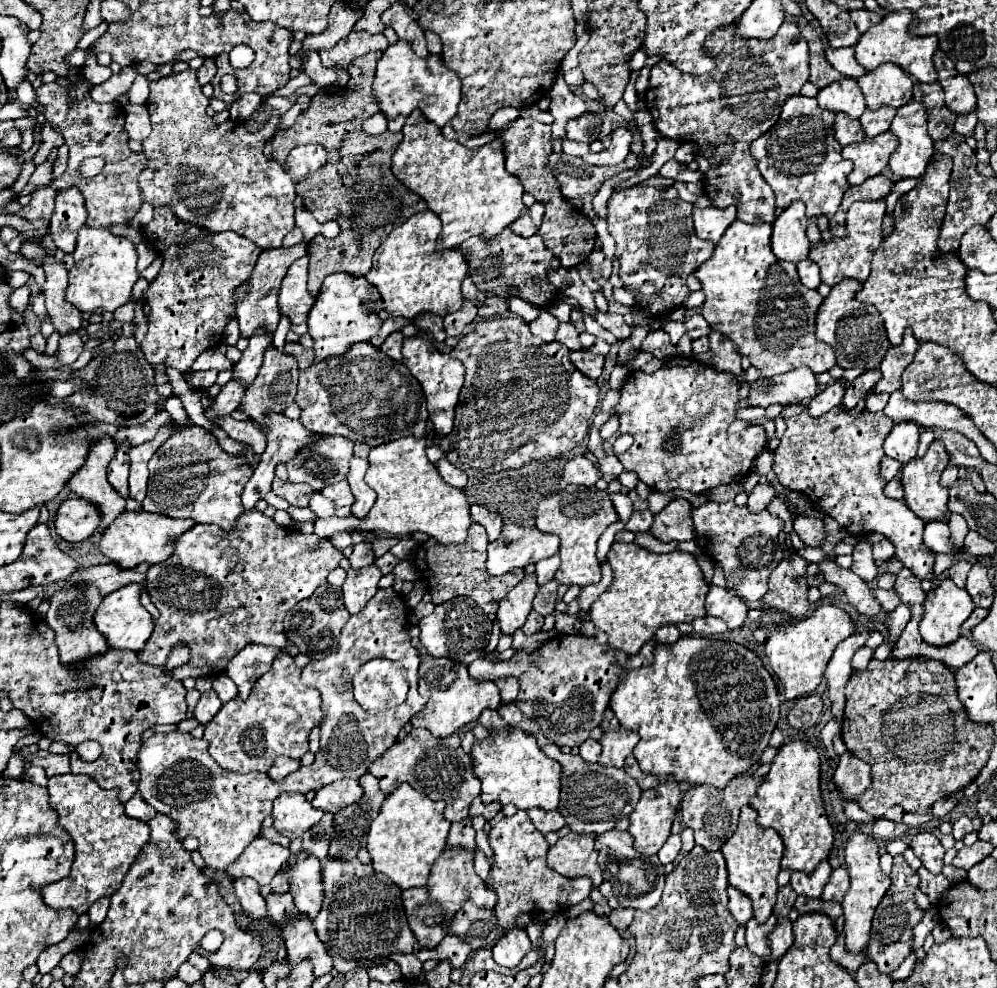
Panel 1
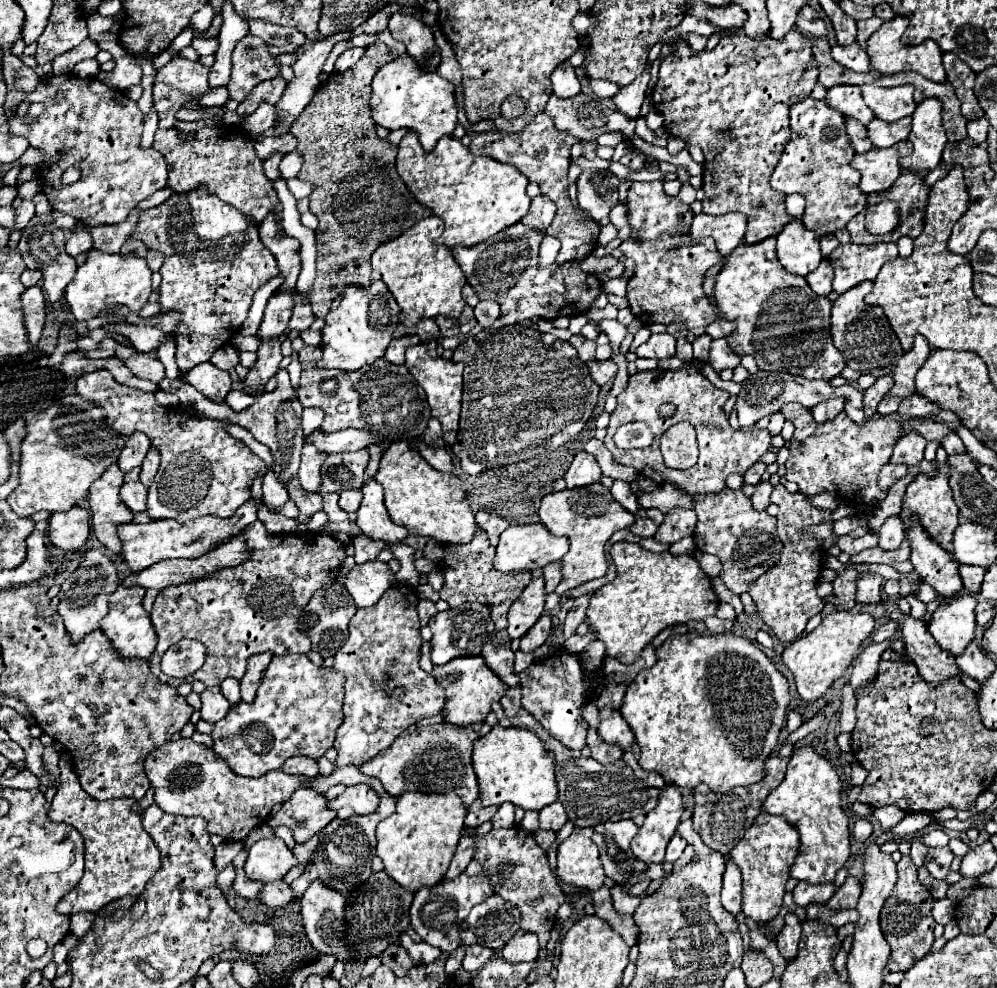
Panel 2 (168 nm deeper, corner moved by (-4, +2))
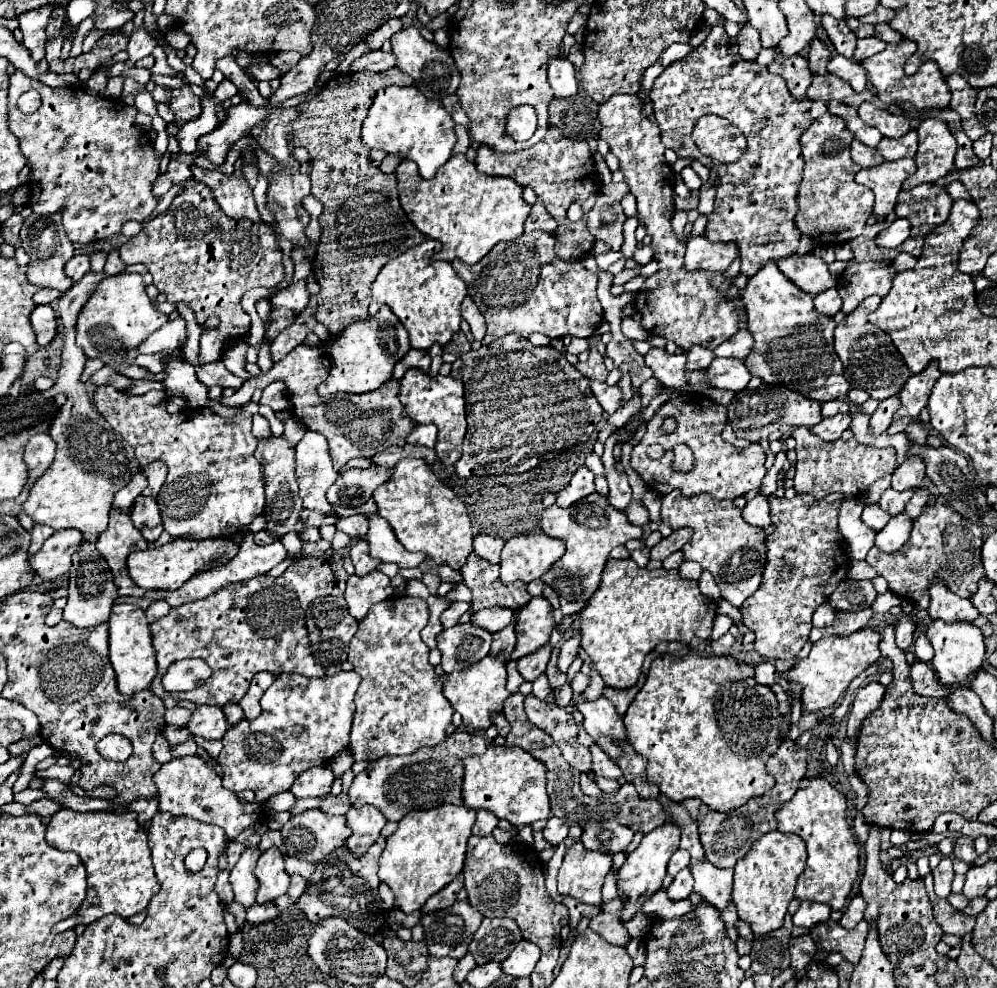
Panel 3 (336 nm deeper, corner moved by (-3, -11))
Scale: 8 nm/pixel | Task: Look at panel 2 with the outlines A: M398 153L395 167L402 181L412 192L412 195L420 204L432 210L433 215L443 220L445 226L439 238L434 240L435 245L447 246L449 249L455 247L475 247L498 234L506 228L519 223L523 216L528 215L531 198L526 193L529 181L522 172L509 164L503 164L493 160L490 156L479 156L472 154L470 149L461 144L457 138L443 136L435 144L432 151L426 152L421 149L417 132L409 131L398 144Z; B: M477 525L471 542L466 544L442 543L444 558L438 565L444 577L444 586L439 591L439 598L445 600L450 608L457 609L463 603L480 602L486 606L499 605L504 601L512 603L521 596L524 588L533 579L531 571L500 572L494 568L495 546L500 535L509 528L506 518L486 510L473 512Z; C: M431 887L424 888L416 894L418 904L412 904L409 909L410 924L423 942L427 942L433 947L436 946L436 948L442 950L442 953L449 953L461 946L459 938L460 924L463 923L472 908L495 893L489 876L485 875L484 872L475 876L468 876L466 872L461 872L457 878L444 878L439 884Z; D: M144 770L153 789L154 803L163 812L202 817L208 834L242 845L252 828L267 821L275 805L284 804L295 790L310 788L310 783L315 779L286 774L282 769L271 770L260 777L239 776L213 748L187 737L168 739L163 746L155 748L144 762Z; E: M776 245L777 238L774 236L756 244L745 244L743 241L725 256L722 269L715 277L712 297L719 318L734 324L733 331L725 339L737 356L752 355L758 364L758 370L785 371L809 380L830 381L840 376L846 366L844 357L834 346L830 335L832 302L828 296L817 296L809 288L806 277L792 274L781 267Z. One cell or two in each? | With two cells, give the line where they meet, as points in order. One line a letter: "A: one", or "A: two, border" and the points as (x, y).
A: one
B: two, border (477, 527), (481, 527), (485, 531), (487, 538), (494, 546)
C: one
D: one
E: one

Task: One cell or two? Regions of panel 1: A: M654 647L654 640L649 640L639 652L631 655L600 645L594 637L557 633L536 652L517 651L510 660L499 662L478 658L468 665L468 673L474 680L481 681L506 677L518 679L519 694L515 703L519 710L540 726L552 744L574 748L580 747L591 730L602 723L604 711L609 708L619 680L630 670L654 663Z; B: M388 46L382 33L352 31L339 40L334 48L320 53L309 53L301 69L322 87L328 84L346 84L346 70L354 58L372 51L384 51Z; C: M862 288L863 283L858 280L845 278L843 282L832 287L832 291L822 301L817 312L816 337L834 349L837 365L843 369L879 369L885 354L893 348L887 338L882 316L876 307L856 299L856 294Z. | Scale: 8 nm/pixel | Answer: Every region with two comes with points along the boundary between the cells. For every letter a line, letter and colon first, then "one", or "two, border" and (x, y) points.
A: one
B: two, border (319, 53), (320, 61), (324, 65), (340, 66), (345, 70)
C: one

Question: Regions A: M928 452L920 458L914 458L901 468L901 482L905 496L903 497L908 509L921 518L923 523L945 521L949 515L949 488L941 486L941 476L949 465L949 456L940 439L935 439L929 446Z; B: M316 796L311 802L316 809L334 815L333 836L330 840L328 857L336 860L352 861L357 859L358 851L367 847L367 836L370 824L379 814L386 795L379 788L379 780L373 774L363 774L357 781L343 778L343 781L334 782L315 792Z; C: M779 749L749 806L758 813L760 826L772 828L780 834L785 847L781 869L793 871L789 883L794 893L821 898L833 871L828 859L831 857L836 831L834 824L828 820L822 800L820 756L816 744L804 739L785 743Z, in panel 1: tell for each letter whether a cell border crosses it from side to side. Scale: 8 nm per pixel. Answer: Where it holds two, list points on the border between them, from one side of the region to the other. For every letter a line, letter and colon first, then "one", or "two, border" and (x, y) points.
A: one
B: two, border (358, 781), (363, 789), (361, 798), (353, 804), (347, 805), (334, 815)
C: two, border (827, 859), (825, 858), (809, 874), (793, 872)

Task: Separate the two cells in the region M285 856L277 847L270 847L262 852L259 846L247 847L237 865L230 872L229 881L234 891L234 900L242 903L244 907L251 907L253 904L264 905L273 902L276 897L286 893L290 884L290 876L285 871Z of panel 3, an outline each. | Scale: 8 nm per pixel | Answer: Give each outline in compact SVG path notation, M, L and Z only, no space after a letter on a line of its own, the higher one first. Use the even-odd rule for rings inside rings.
M257 845L247 847L230 872L229 881L234 891L234 900L246 908L255 904L258 881L254 871L261 852Z
M270 847L261 852L255 867L255 877L258 881L258 891L255 904L273 902L276 897L286 893L290 884L290 876L285 871L285 856L277 847Z

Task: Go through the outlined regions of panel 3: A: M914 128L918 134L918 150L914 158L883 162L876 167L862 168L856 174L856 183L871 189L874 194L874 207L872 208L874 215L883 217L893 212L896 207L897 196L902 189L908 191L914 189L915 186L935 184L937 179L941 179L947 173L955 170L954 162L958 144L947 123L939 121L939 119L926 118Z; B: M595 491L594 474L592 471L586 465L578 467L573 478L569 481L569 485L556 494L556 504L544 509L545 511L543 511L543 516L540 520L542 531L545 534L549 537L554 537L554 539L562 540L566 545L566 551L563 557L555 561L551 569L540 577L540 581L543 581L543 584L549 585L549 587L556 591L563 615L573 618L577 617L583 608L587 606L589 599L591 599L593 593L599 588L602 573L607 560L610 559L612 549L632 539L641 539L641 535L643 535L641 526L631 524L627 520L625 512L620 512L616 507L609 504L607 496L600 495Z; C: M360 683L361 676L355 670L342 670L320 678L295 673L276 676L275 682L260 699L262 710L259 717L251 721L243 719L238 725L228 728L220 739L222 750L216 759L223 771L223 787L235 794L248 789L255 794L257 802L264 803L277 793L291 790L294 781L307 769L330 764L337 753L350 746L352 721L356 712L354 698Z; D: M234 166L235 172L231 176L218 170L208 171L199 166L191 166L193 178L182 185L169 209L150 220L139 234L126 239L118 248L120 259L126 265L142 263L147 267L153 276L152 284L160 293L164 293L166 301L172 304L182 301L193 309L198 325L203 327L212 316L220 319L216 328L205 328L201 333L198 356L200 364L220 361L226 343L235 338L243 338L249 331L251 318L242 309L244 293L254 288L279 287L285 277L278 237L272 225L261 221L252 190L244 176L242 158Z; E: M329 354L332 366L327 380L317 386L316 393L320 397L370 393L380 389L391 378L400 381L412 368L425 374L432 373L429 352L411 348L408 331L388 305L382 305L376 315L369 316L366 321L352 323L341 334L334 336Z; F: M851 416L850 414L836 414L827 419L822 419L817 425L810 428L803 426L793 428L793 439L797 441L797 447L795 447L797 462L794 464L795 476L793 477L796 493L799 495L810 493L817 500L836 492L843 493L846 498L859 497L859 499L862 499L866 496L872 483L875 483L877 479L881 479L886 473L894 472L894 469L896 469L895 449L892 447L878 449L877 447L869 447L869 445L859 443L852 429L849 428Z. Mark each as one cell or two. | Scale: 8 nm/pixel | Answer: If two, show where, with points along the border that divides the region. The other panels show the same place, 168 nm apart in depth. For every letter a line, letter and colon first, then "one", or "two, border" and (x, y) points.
A: two, border (914, 158), (915, 171), (902, 183), (902, 188)
B: two, border (594, 492), (575, 500), (566, 507), (555, 504)
C: one
D: two, border (193, 178), (201, 180), (210, 189), (218, 205), (229, 216), (236, 219), (260, 221)
E: two, border (411, 348), (394, 365), (393, 377)
F: two, border (810, 428), (809, 430), (815, 435), (828, 441), (834, 440), (848, 428)

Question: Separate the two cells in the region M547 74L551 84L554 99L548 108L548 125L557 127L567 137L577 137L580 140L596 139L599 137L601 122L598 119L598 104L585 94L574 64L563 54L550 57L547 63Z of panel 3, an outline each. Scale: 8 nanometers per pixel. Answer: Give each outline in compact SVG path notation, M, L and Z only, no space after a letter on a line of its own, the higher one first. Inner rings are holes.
M563 54L550 57L547 74L554 97L567 98L578 93L579 77L576 67Z
M580 83L575 96L554 97L549 104L548 114L548 125L557 127L567 137L577 137L580 140L600 138L598 104L585 94Z

